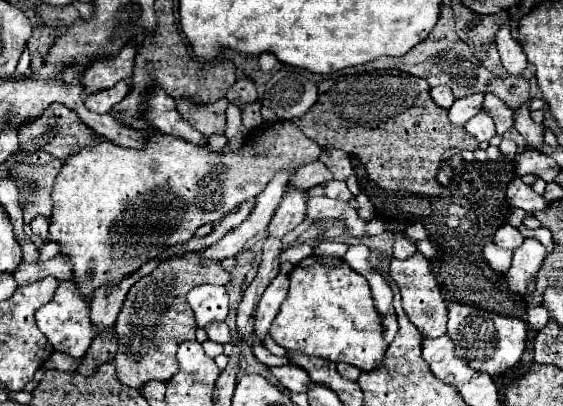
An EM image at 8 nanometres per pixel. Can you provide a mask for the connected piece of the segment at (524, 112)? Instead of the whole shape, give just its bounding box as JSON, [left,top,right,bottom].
[514,105,544,149]

